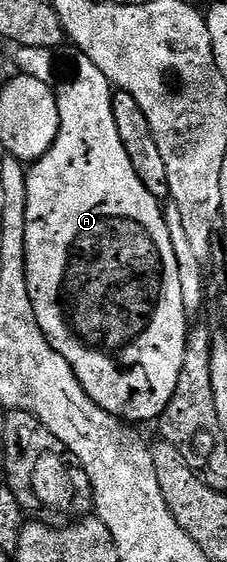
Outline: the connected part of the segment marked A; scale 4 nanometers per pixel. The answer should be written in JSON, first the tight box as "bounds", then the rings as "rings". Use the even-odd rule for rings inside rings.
{"bounds":[25,53,189,424],"rings":[[[76,53],[75,67],[68,72],[63,78],[63,87],[58,87],[57,95],[60,106],[60,132],[56,138],[56,142],[45,156],[41,156],[34,165],[27,170],[27,228],[25,238],[25,256],[27,257],[27,283],[29,284],[29,300],[33,300],[33,312],[37,312],[37,324],[41,324],[41,332],[45,332],[45,340],[49,340],[49,344],[61,356],[65,356],[65,360],[69,362],[69,368],[73,368],[73,372],[77,376],[77,380],[81,380],[81,384],[85,388],[88,396],[96,402],[105,412],[109,412],[115,418],[122,418],[124,423],[139,424],[135,422],[151,422],[154,423],[159,415],[165,412],[165,408],[169,404],[169,400],[173,396],[173,392],[177,388],[177,380],[181,376],[181,368],[183,361],[187,355],[187,347],[189,339],[187,339],[187,321],[189,315],[185,304],[181,304],[181,275],[177,272],[177,256],[173,253],[173,240],[169,240],[169,228],[163,219],[164,207],[161,205],[160,199],[154,198],[149,192],[149,188],[145,188],[145,184],[141,184],[141,180],[137,180],[137,172],[133,168],[133,164],[129,160],[129,152],[125,152],[125,144],[121,144],[121,136],[117,132],[117,124],[113,120],[113,112],[111,111],[111,96],[113,87],[105,76],[105,72],[101,72],[101,68],[97,68],[97,64],[93,64],[93,60],[89,60],[89,56]]]}

